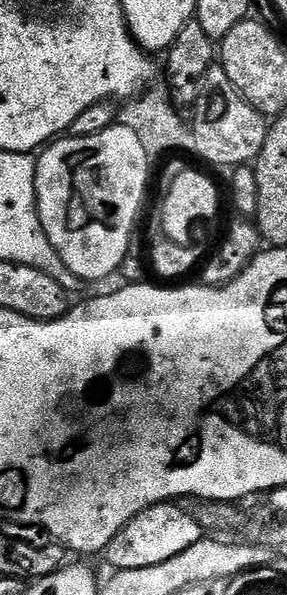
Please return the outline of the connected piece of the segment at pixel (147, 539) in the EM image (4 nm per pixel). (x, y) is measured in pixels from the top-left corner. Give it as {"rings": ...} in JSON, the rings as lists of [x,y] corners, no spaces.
{"rings":[[[161,504],[151,506],[149,510],[143,510],[131,524],[129,524],[117,541],[110,547],[111,569],[115,571],[128,569],[144,569],[150,566],[158,566],[173,560],[174,556],[179,556],[186,552],[188,548],[197,544],[205,537],[205,527],[195,522],[180,504]]]}

